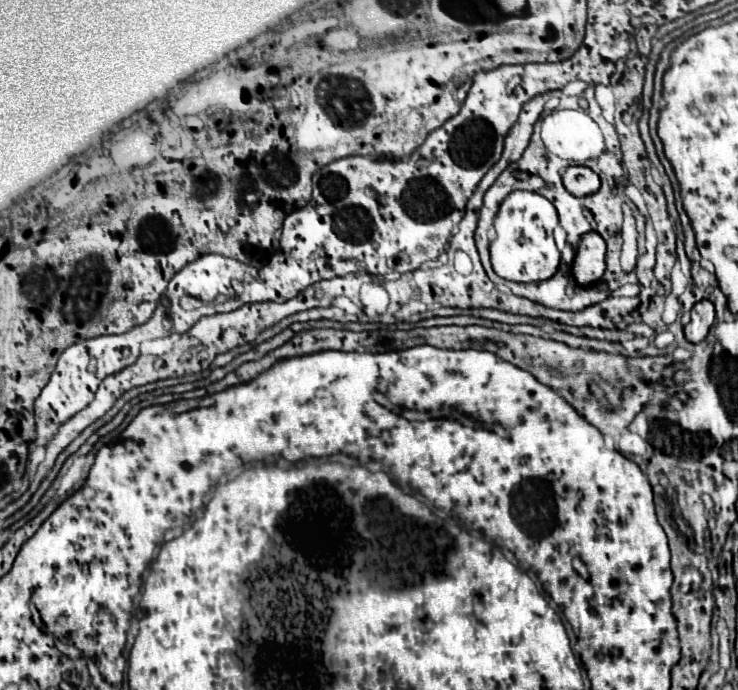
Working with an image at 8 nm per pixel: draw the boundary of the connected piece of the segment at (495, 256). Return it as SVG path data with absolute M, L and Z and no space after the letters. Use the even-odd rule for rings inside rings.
M516 190L502 202L496 218L494 228L496 232L506 232L508 236L496 236L496 240L490 244L490 258L496 274L500 274L506 280L514 282L540 282L554 276L560 264L560 250L554 242L554 228L558 226L558 214L550 200L536 192L528 190ZM502 240L510 244L502 244Z

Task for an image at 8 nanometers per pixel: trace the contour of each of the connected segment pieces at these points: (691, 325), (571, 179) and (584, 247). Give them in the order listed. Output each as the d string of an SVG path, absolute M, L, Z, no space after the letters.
M700 300L692 312L690 322L684 326L684 334L688 342L702 342L714 324L714 304L710 300Z
M586 166L566 168L562 174L562 182L564 182L564 188L572 196L590 196L590 194L598 192L598 188L600 188L598 174Z
M588 232L580 238L572 262L572 276L578 286L586 288L602 278L606 270L604 254L606 254L606 242L598 232Z

